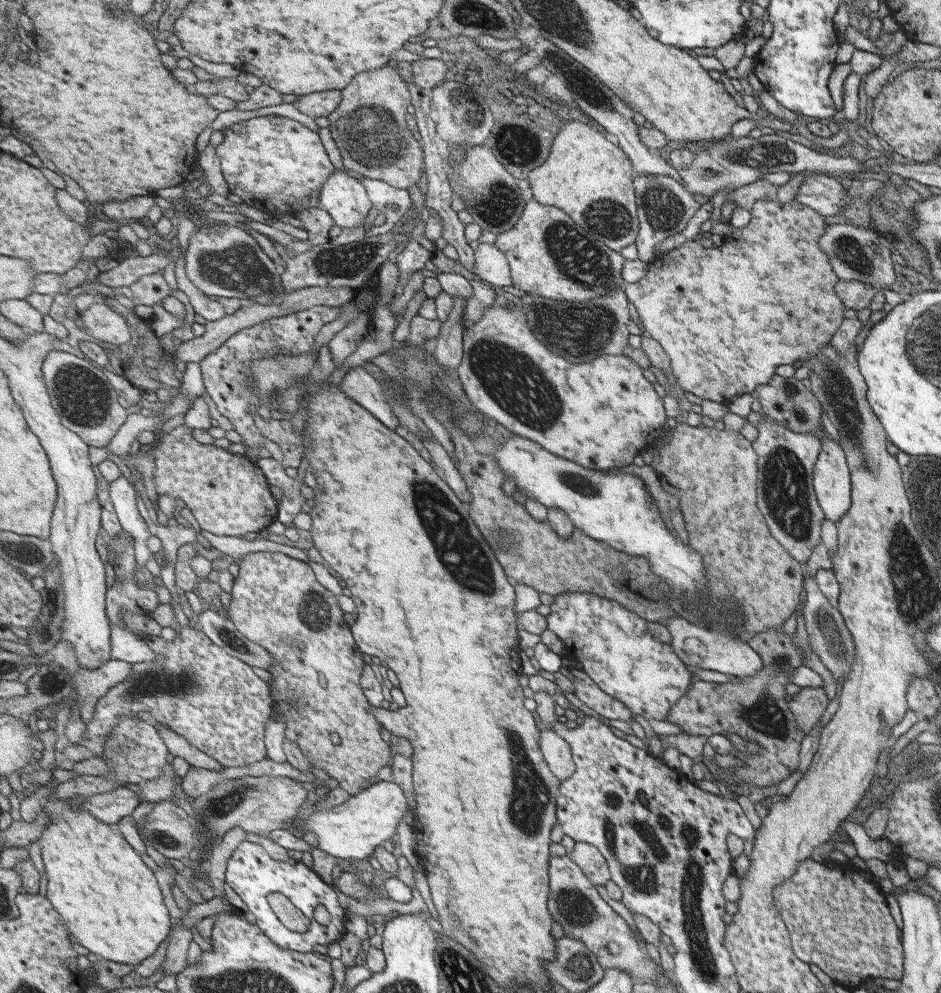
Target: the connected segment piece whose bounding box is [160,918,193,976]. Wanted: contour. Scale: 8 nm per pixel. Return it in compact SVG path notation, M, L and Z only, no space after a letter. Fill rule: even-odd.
M180 918L177 924L167 947L166 962L163 962L160 967L163 969L164 974L173 973L176 976L188 967L185 958L187 958L191 942L193 942L192 928L183 928Z

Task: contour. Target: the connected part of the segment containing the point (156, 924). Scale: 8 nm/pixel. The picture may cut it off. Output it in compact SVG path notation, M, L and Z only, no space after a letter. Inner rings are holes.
M51 800L42 805L52 816L52 821L37 840L45 871L49 874L51 892L47 892L47 896L53 900L53 906L61 912L61 916L65 916L73 936L77 936L79 942L100 959L138 965L153 956L167 940L173 926L154 870L147 866L140 852L133 848L118 827L109 826L91 811L73 808L67 800Z

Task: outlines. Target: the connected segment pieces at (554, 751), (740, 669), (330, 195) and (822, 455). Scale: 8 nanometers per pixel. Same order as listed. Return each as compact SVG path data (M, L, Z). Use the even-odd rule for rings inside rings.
M543 729L539 745L544 760L553 775L557 776L558 779L565 780L574 774L576 768L572 759L572 750L562 736L551 729Z
M673 618L667 624L663 624L669 631L671 639L671 650L677 658L689 669L703 668L703 670L715 670L727 676L753 676L756 670L762 668L754 650L748 644L737 638L731 630L727 628L725 632L710 632L709 628L698 627L697 624L685 622L683 618Z
M337 170L327 177L320 204L340 228L361 226L374 207L361 180Z
M831 438L821 440L812 484L824 519L837 524L850 506L850 470L842 448Z

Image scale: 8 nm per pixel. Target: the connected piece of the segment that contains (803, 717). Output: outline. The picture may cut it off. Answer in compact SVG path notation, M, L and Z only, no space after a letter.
M800 687L799 691L789 700L789 708L793 711L798 729L807 734L811 726L821 718L825 704L827 700L825 700L821 687Z

